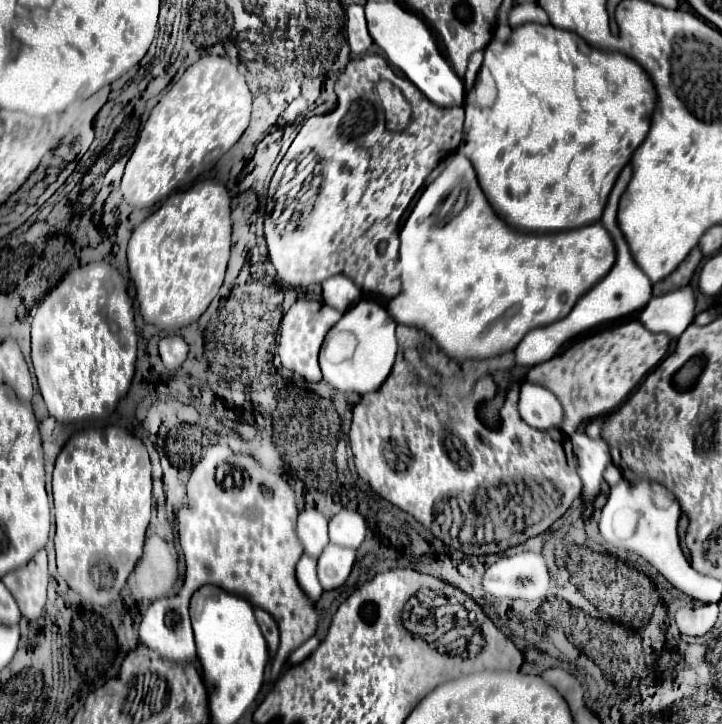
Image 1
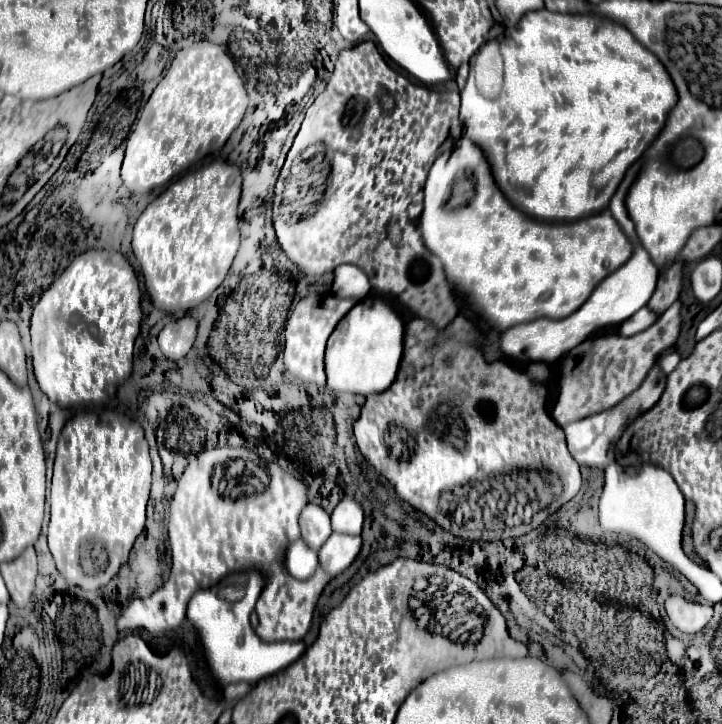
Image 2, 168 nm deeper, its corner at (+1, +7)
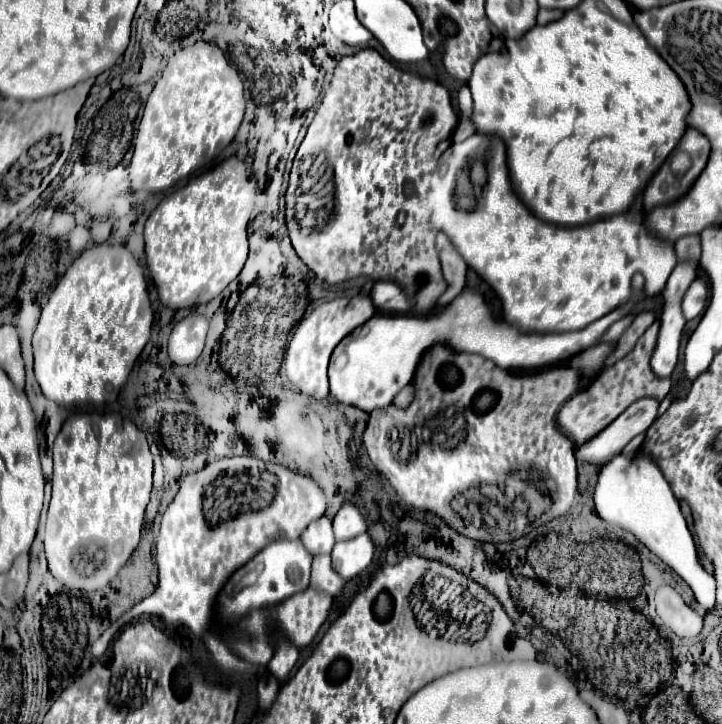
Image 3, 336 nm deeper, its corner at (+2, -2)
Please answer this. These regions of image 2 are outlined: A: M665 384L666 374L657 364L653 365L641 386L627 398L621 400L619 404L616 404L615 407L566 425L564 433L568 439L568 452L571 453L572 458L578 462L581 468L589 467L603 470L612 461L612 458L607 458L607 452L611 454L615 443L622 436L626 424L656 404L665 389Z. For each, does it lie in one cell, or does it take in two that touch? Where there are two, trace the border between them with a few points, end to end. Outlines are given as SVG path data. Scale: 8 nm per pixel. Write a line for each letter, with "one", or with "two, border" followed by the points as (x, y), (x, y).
A: one

